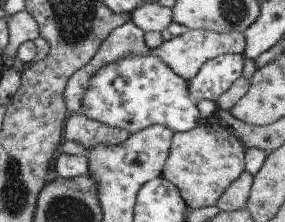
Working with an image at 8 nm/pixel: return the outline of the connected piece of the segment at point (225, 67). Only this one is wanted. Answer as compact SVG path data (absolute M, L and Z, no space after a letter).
M218 55L207 60L187 83L187 90L194 94L196 102L202 99L216 102L217 98L240 77L242 61L240 55Z

